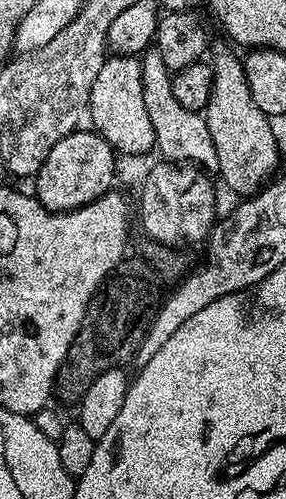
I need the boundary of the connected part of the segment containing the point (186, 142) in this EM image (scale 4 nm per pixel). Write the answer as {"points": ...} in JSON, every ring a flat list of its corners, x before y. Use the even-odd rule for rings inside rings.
{"points":[[151,47,141,54,142,82,144,83,144,108,148,111,148,120,152,123,154,144,157,152,162,152,167,162,181,163,197,167,203,171,217,170,216,146,205,116,197,109,189,109,180,104,172,91,174,82,172,70,164,67,160,51]]}

